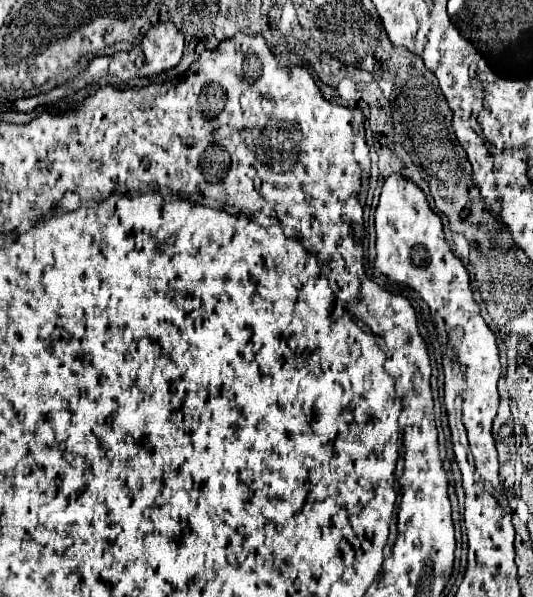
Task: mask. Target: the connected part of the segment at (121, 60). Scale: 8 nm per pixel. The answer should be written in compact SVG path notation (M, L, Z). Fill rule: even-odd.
M163 21L163 23L153 25L141 39L141 43L135 45L131 51L119 51L109 57L93 59L89 63L89 69L85 71L85 77L87 77L87 81L95 81L95 83L99 79L113 81L113 77L121 79L121 81L129 81L135 77L153 77L153 75L159 75L159 73L175 67L181 61L183 47L185 47L185 33L181 29L177 29L171 21Z

